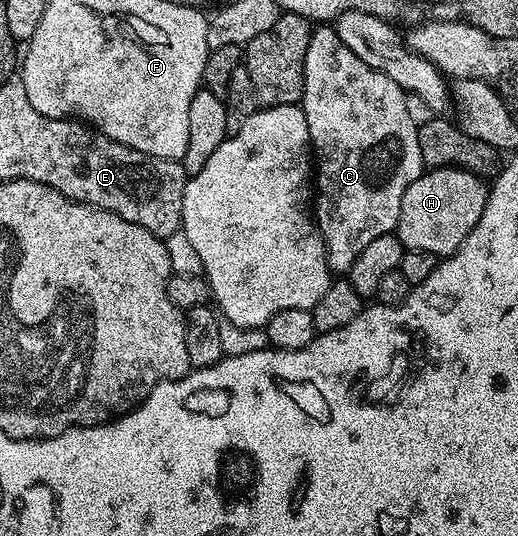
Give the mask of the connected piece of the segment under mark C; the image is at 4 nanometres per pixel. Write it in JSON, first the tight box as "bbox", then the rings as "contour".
{"bbox":[300,25,424,276],"contour":[[[318,25],[311,30],[308,53],[304,57],[304,93],[300,106],[308,121],[310,145],[313,148],[312,155],[316,160],[316,194],[312,199],[312,214],[318,224],[318,232],[324,237],[326,260],[335,276],[345,276],[352,269],[352,261],[356,261],[356,257],[360,257],[362,250],[371,241],[376,241],[376,237],[391,234],[397,228],[400,217],[400,201],[404,201],[404,193],[408,193],[408,185],[412,185],[412,181],[420,178],[424,170],[420,141],[418,140],[419,124],[414,123],[408,113],[406,96],[407,92],[403,91],[400,85],[396,85],[396,81],[392,81],[392,77],[384,77],[384,73],[364,65],[364,61],[360,61],[360,57],[356,57],[356,53],[352,53],[352,49],[348,49],[348,45],[344,45],[344,41],[340,41],[333,26]]]}

